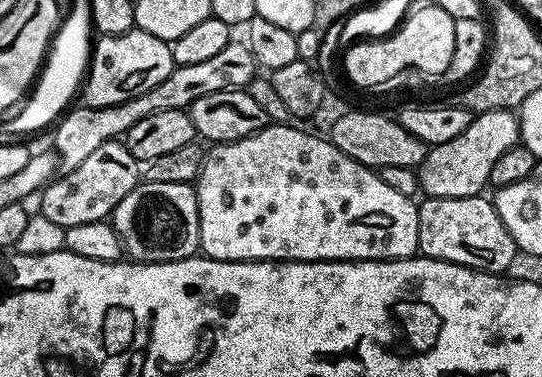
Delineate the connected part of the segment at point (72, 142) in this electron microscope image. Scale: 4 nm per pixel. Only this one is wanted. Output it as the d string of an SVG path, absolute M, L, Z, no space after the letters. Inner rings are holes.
M232 40L201 64L176 66L157 84L157 88L149 88L149 92L141 92L141 96L133 96L133 100L125 100L112 106L80 105L80 110L68 109L58 119L59 127L55 130L54 153L57 155L57 170L60 175L73 172L81 160L86 160L101 144L122 139L133 128L133 124L145 120L145 116L153 116L153 112L169 112L170 110L187 110L193 100L201 100L201 96L209 96L209 92L222 90L241 90L246 88L257 76L255 57L246 41Z

